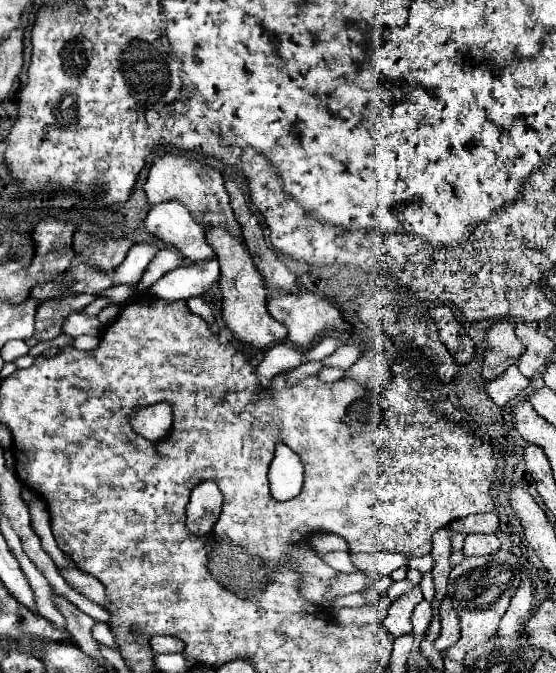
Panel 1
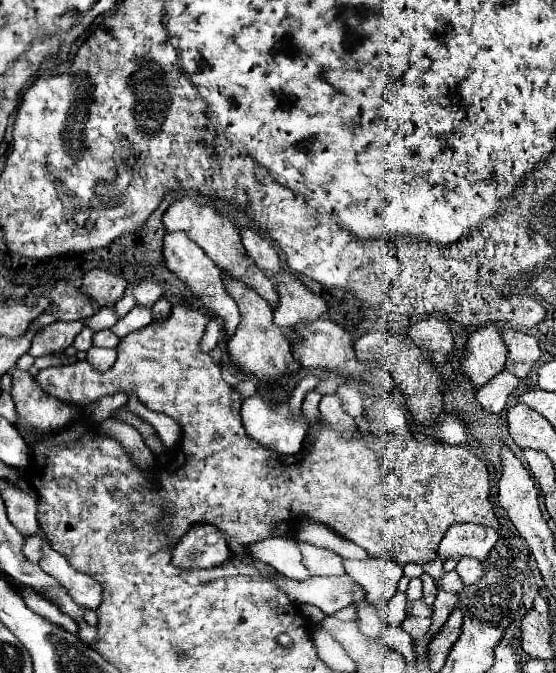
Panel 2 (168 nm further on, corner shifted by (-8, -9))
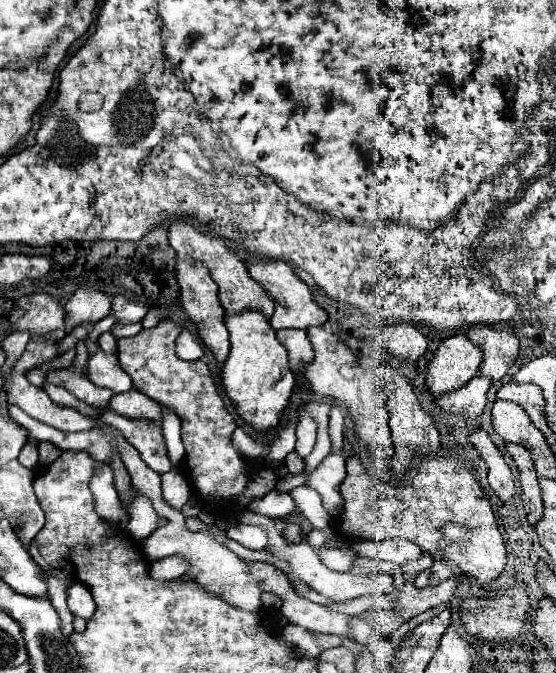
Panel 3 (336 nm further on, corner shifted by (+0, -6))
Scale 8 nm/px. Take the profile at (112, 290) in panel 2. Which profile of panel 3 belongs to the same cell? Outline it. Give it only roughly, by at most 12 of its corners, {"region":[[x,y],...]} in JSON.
{"region":[[78,288],[66,302],[66,324],[98,322],[110,314],[112,294]]}

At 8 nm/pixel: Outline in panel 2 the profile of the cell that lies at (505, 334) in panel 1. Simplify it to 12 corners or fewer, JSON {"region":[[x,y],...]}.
{"region":[[498,327],[466,341],[460,369],[482,387],[504,369],[508,349]]}

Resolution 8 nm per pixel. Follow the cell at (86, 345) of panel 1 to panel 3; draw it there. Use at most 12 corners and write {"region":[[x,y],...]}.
{"region":[[90,354],[86,378],[114,394],[128,392],[132,380],[116,354]]}

